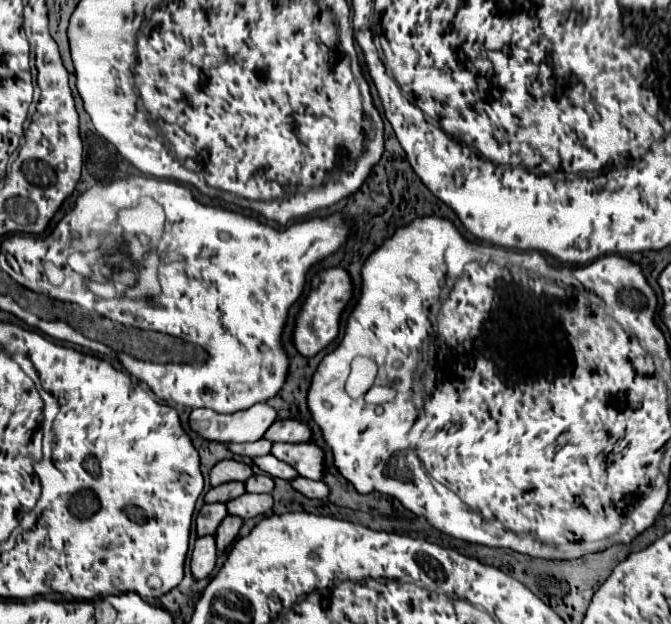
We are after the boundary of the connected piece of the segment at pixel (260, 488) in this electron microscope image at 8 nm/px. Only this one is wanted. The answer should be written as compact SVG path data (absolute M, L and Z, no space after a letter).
M260 474L260 476L252 476L246 480L246 490L248 492L256 492L256 494L262 494L262 492L272 492L274 490L274 480L266 474Z

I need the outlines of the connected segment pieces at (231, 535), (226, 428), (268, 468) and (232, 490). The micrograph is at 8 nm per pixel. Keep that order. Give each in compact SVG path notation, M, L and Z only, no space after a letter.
M230 514L220 522L220 526L216 530L216 546L218 546L218 552L222 552L238 536L238 530L240 530L242 522L244 520L240 516L230 516Z
M254 404L242 412L220 414L208 408L192 410L190 428L216 442L254 442L274 424L278 414L268 404Z
M266 454L266 456L258 456L254 458L254 464L264 470L266 474L270 474L272 478L284 478L284 480L294 480L298 476L298 472L294 472L294 468L290 468L288 464L276 460L276 456Z
M226 482L226 484L220 484L220 486L214 486L208 490L206 494L206 502L228 502L232 498L238 498L242 496L246 490L244 490L244 482Z

